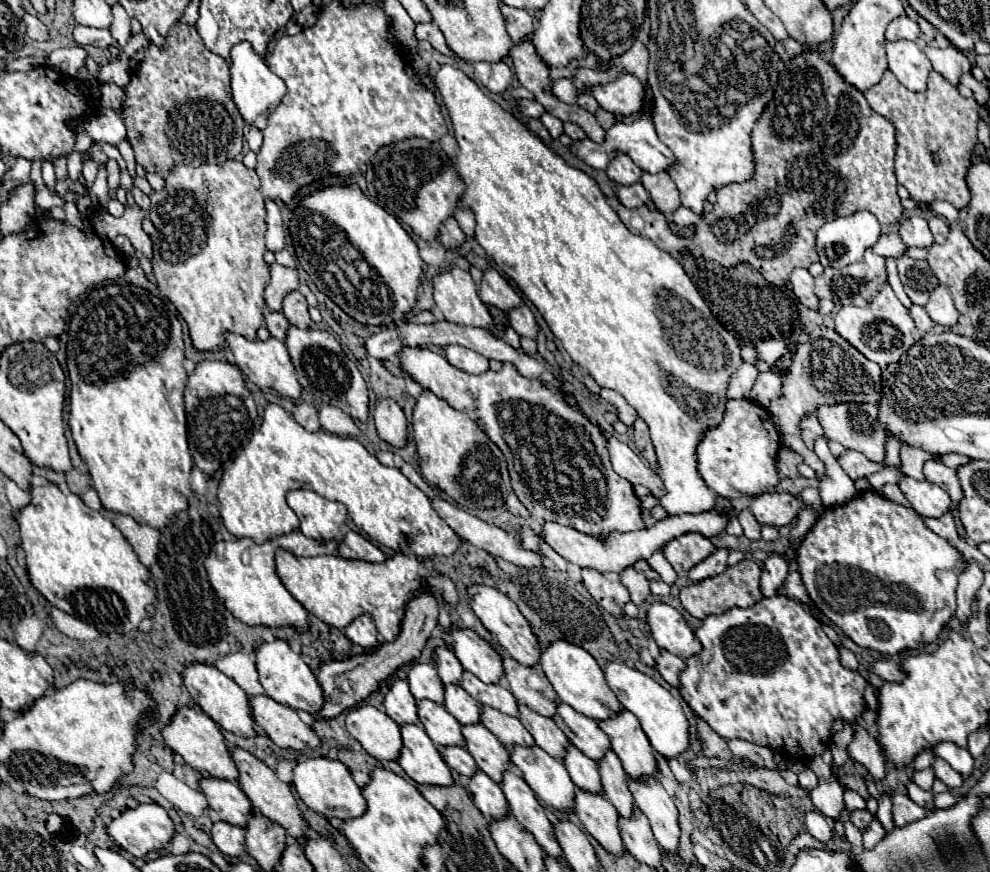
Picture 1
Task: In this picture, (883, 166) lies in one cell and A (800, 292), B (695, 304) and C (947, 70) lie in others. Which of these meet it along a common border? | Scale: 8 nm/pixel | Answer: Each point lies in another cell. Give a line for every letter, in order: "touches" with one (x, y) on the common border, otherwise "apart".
A: touches (792, 269)
B: touches (637, 232)
C: apart

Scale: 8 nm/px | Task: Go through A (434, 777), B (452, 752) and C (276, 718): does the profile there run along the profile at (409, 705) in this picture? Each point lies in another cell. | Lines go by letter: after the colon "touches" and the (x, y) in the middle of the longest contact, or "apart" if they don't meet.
A: touches (409, 722)
B: apart
C: apart

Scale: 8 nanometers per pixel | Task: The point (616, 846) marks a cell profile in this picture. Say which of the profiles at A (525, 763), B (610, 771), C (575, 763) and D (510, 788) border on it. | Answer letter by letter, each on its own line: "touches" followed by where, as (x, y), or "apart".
A: touches (573, 799)
B: touches (611, 803)
C: touches (589, 790)
D: apart

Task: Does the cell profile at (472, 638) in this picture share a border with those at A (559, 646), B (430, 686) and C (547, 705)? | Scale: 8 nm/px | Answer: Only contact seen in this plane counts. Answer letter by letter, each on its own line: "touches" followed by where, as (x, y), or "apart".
A: apart
B: apart
C: touches (502, 666)

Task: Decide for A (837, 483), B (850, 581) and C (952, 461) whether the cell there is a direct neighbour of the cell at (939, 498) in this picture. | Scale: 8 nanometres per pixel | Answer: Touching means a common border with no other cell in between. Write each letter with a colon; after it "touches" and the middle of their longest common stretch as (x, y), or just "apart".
A: apart
B: touches (915, 511)
C: apart

